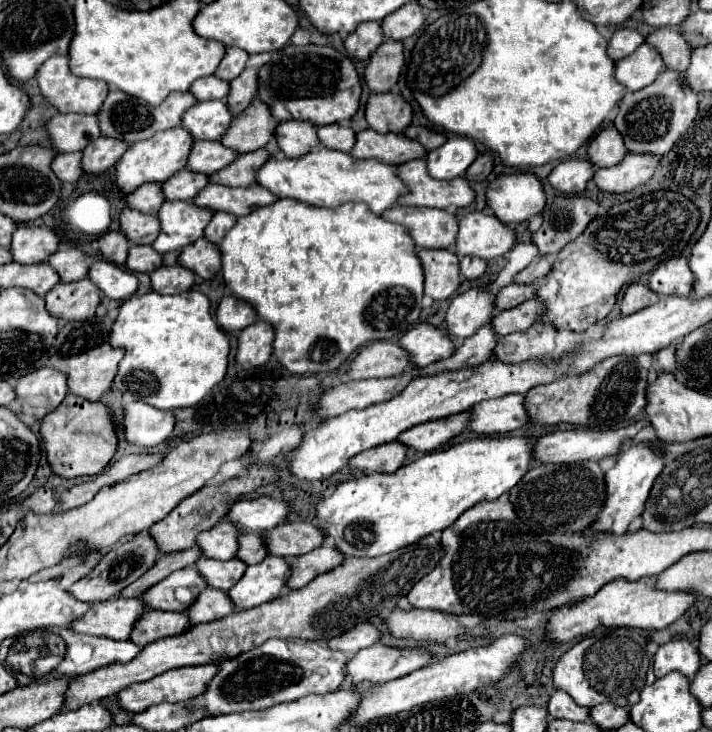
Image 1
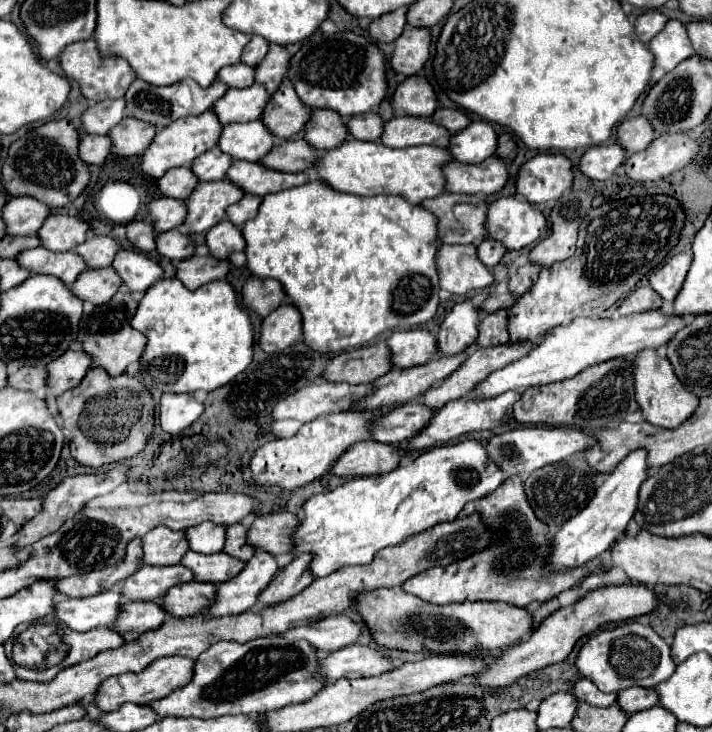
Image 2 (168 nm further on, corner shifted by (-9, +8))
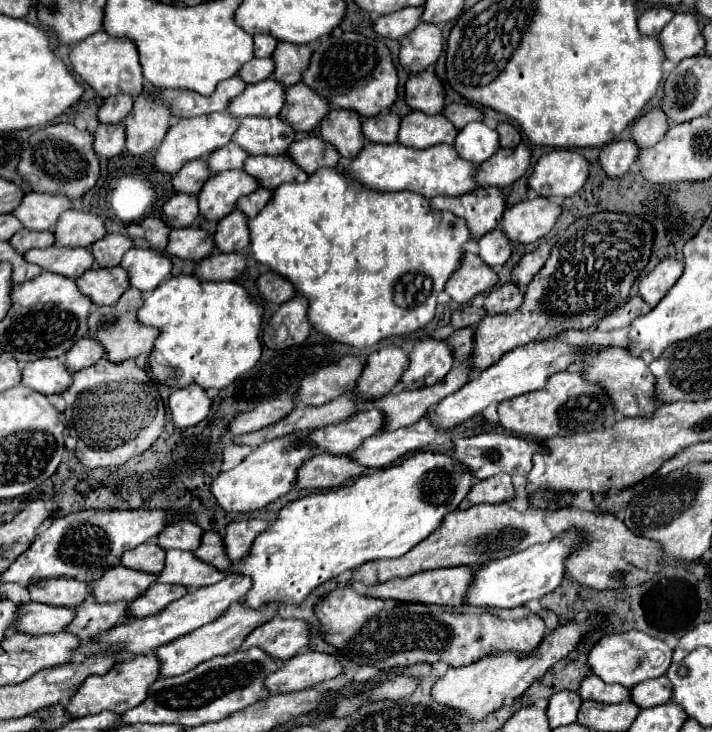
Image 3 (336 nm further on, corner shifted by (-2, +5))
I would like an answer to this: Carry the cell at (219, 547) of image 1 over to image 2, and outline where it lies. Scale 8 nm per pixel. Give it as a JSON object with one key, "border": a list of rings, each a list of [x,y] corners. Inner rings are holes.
{"border":[[[205,521],[203,525],[195,525],[185,531],[185,539],[189,543],[189,549],[195,553],[219,553],[223,549],[225,541],[225,527],[215,525],[211,521]]]}

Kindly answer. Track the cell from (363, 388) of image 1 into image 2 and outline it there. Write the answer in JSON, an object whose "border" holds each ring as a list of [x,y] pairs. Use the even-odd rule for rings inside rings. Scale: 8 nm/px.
{"border":[[[311,383],[297,389],[293,395],[281,399],[273,407],[273,421],[297,419],[301,423],[313,421],[321,415],[347,411],[347,405],[355,397],[363,397],[371,389],[369,385],[347,385],[347,383]]]}

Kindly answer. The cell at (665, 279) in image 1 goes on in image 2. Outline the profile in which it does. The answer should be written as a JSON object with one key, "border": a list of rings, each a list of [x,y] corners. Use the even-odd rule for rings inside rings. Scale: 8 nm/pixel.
{"border":[[[677,253],[665,265],[657,267],[651,273],[649,283],[661,295],[663,301],[671,303],[675,299],[675,295],[679,293],[679,289],[685,281],[689,265],[691,265],[691,255],[689,253]]]}

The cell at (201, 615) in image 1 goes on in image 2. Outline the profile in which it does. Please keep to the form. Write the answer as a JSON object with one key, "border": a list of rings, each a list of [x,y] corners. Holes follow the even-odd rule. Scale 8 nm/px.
{"border":[[[187,581],[171,587],[159,603],[173,617],[191,617],[207,609],[211,603],[211,593],[215,593],[215,585]]]}

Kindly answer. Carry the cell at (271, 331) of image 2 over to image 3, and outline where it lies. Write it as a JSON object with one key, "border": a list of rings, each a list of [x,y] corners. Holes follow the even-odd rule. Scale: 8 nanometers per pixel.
{"border":[[[298,294],[292,300],[284,302],[262,330],[262,342],[266,344],[266,348],[282,350],[302,344],[312,330],[306,318],[306,308],[306,298]]]}

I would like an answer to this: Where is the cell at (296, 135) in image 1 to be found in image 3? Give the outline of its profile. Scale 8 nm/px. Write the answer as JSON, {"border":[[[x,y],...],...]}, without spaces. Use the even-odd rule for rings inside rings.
{"border":[[[332,108],[320,122],[318,132],[320,138],[332,144],[344,158],[354,158],[366,142],[360,134],[360,116],[350,110]]]}

